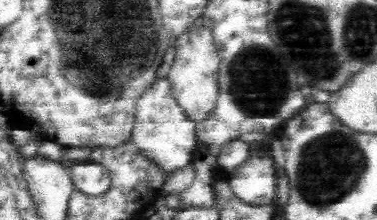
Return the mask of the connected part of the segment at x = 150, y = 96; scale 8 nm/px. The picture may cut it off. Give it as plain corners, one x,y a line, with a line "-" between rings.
167,77
157,79
136,102
135,123
130,141
136,153
151,165
155,165
164,178
169,178
175,170
190,164
195,150
195,124
185,109
170,93
170,82

